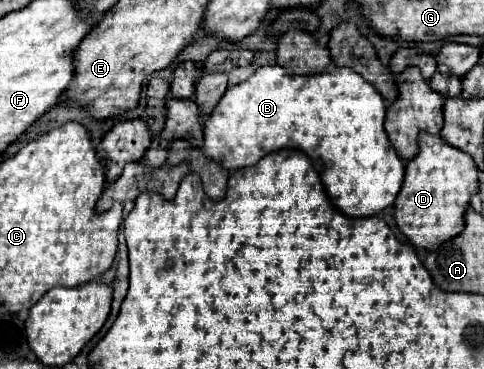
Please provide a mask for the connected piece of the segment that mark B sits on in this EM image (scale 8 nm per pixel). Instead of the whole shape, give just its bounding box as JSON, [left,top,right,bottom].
[202,67,404,217]

